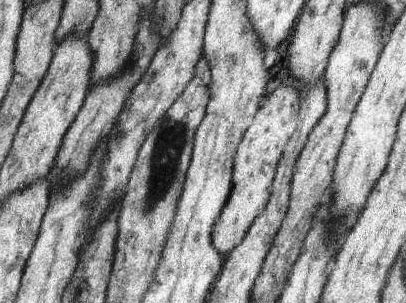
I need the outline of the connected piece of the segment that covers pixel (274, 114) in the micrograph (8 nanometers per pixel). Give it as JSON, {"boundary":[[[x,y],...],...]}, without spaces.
{"boundary":[[[279,86],[272,93],[261,96],[257,114],[237,146],[238,162],[234,162],[234,196],[230,196],[230,206],[226,206],[226,210],[221,210],[210,232],[210,242],[222,257],[228,257],[228,254],[241,244],[249,226],[264,210],[278,159],[286,141],[297,126],[298,109],[298,91],[290,86]]]}

